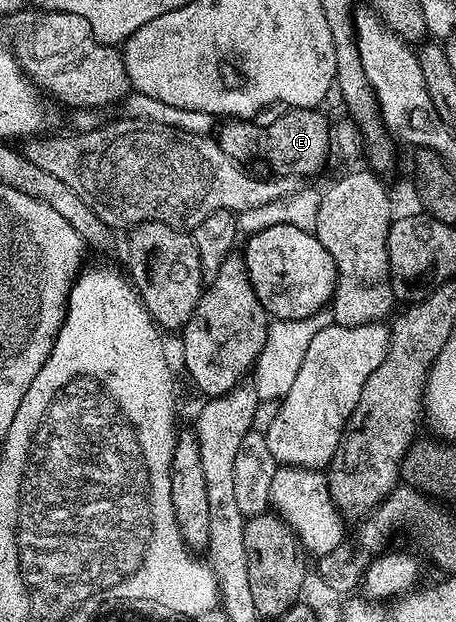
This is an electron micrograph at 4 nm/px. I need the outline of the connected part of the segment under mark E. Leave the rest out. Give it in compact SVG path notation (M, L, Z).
M286 108L282 117L270 123L269 129L252 129L252 124L241 119L229 119L216 134L215 140L227 156L238 163L245 163L248 157L258 153L271 168L274 174L300 179L317 173L331 157L331 121L321 114L320 108L291 109Z

